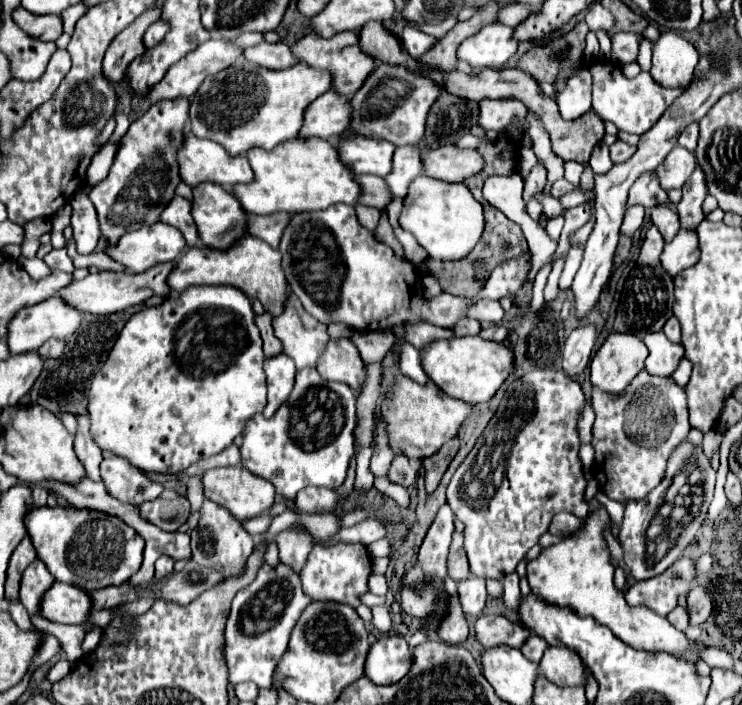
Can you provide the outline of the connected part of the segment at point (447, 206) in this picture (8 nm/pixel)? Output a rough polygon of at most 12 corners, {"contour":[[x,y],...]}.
{"contour":[[412,180],[398,222],[434,260],[484,228],[464,184]]}

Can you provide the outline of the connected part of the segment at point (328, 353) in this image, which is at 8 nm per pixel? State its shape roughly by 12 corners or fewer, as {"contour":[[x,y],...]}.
{"contour":[[348,338],[328,340],[316,370],[358,388],[366,376]]}

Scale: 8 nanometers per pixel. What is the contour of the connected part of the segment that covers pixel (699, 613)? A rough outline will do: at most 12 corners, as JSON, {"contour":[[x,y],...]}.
{"contour":[[708,586],[688,594],[690,624],[698,626],[712,616]]}

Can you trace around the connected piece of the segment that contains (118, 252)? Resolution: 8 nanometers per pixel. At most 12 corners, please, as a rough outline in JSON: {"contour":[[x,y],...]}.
{"contour":[[156,222],[126,232],[106,252],[130,272],[174,262],[186,248],[178,228]]}

